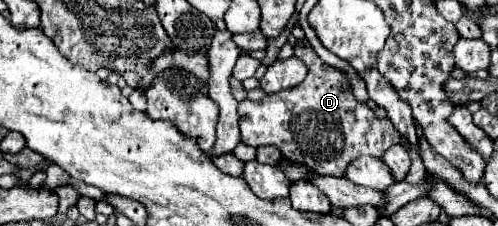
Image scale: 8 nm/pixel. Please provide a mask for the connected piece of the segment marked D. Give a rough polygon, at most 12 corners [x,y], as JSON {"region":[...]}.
{"region":[[306,37],[306,79],[242,101],[242,143],[344,177],[400,143]]}

